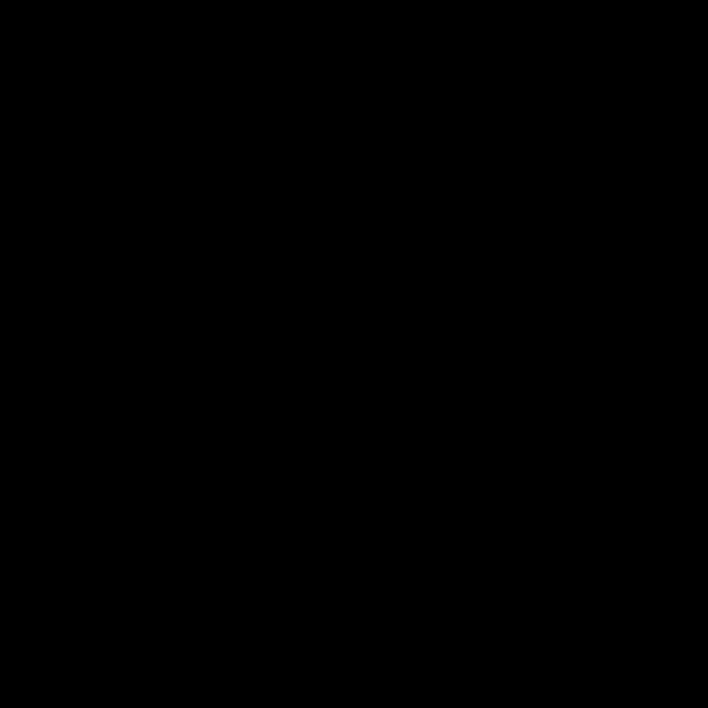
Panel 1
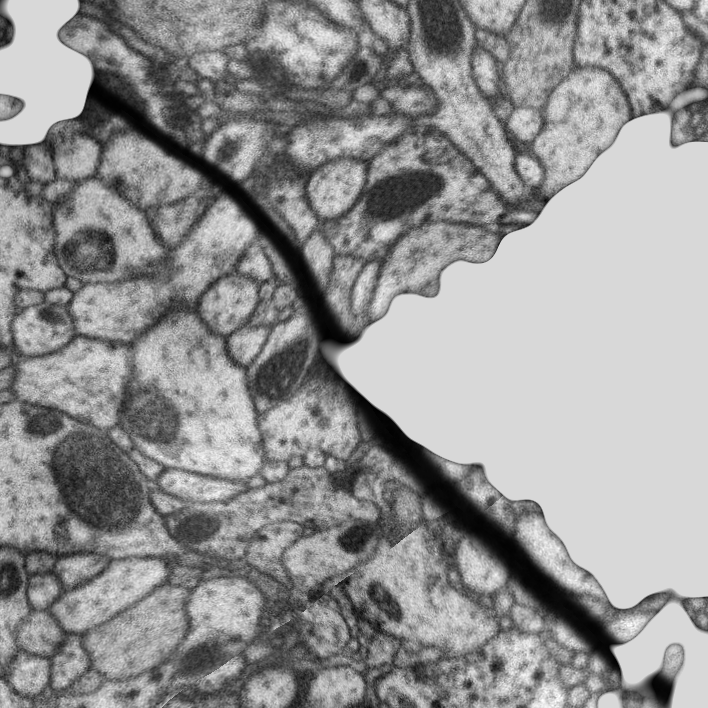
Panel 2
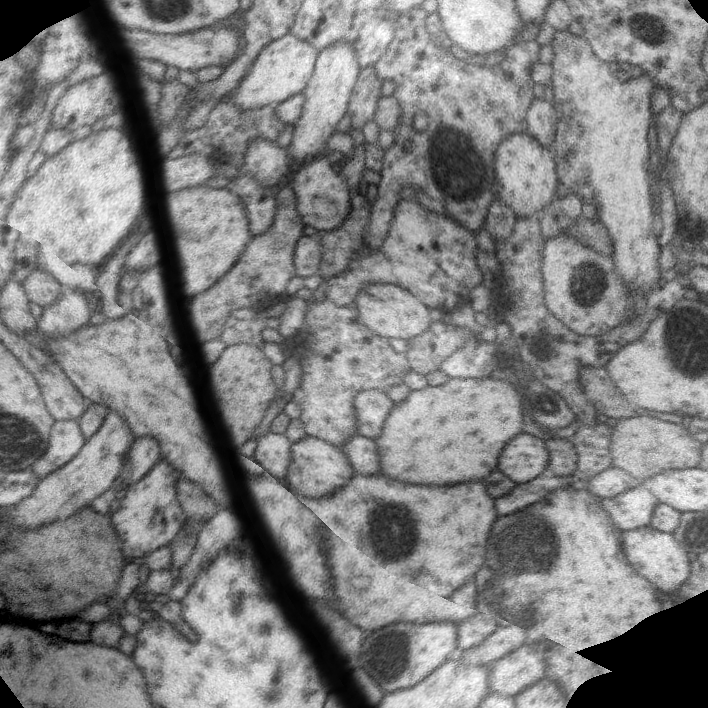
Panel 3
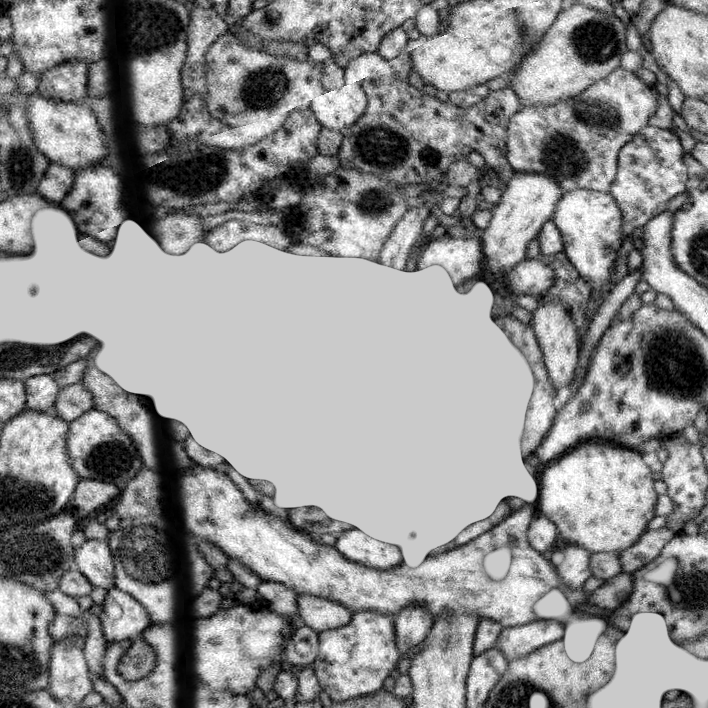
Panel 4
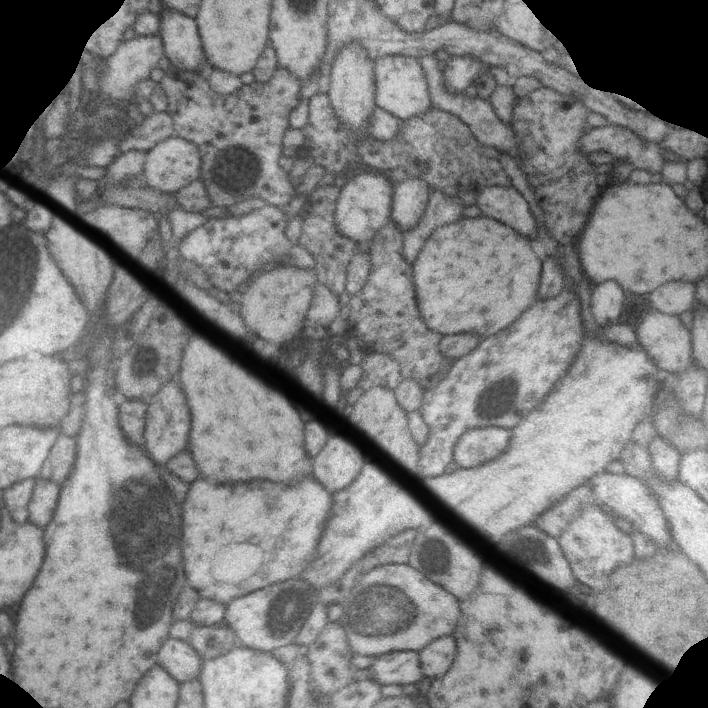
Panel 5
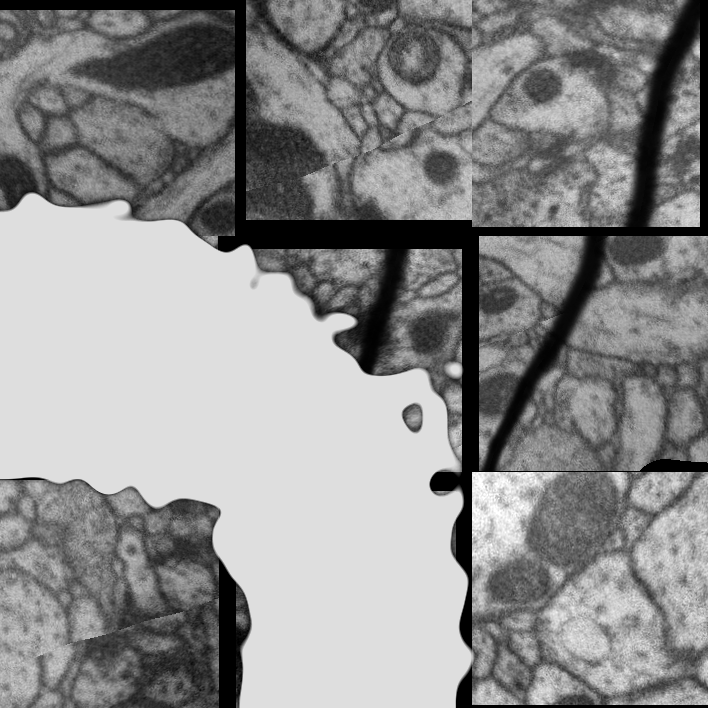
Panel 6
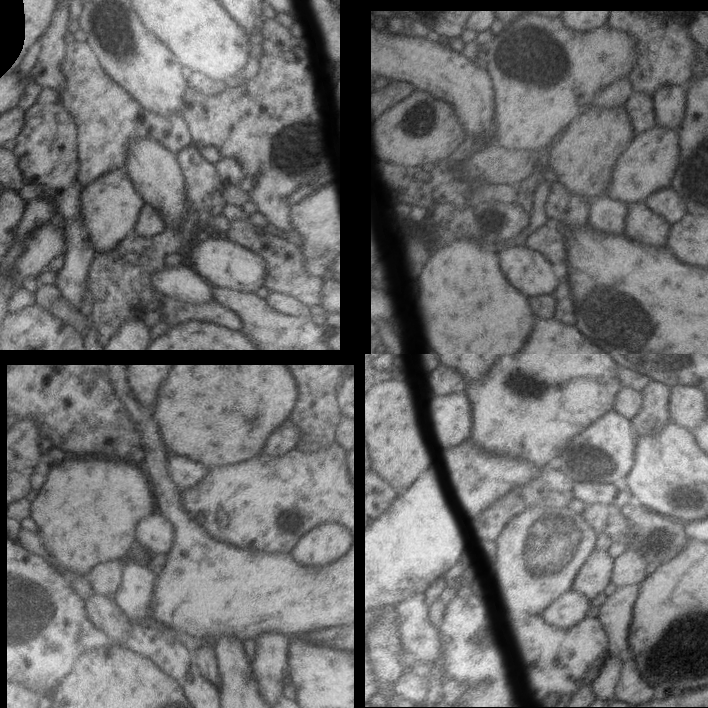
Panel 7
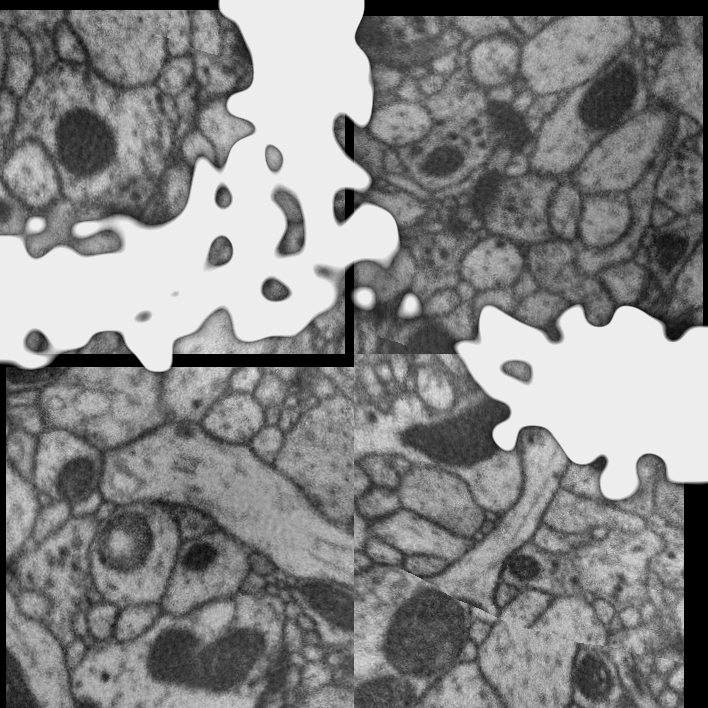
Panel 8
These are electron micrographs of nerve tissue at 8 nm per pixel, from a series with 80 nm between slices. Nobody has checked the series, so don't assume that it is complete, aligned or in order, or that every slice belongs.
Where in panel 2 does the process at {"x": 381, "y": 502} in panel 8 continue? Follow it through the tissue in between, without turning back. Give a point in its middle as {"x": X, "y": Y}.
{"x": 38, "y": 633}

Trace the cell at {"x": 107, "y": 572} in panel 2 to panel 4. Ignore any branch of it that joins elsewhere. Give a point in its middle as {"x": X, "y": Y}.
{"x": 66, "y": 132}

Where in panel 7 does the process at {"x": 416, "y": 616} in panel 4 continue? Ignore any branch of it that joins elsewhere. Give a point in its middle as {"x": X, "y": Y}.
{"x": 270, "y": 659}

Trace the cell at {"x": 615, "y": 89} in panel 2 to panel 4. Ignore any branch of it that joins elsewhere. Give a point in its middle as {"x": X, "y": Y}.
{"x": 598, "y": 495}

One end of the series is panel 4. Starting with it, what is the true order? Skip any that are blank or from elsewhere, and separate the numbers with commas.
4, 3, 7, 5, 6, 8, 2

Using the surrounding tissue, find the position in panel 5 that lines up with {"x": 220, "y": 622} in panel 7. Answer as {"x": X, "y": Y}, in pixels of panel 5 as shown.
{"x": 619, "y": 425}

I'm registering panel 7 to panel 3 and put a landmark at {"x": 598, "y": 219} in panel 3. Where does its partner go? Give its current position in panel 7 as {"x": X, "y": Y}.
{"x": 382, "y": 82}

